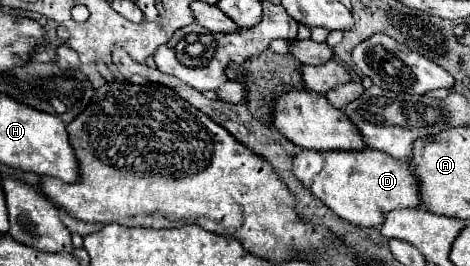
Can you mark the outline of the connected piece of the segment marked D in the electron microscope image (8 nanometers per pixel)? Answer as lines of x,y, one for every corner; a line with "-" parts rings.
298,150
292,158
292,174
304,184
306,190
316,194
320,202
326,202
334,214
356,226
378,228
384,222
384,214
394,208
420,206
418,184
414,174
406,166
408,162
394,160
378,150

